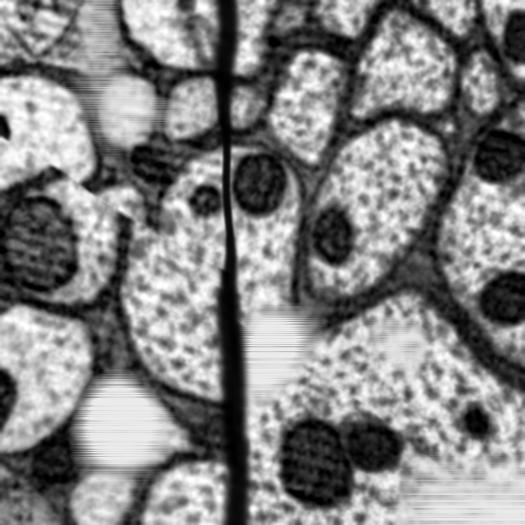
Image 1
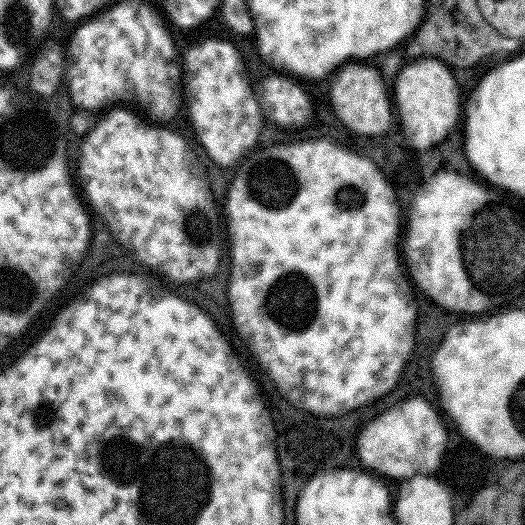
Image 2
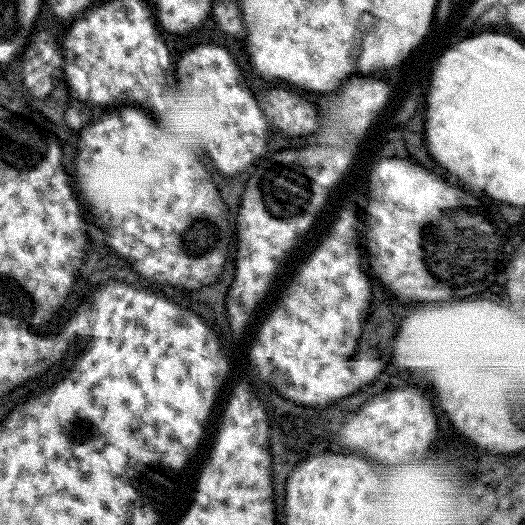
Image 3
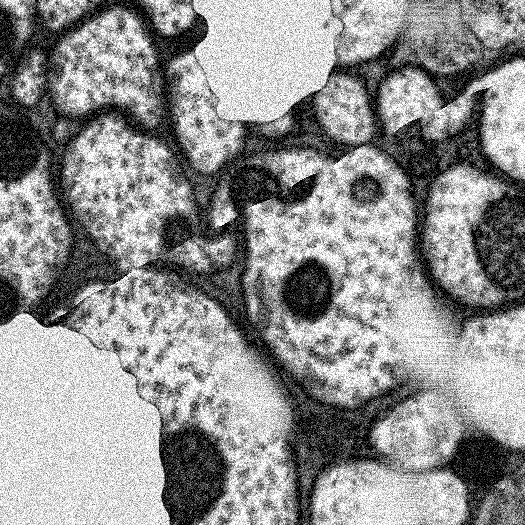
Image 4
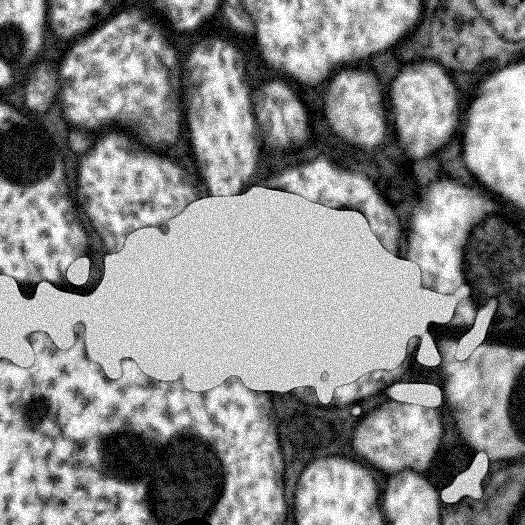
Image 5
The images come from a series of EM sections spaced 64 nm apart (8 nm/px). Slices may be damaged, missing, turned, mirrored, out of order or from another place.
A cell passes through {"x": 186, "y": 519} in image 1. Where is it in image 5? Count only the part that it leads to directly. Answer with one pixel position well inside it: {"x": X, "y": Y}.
{"x": 336, "y": 507}

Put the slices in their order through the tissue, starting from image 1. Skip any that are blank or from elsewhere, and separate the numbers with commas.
1, 3, 4, 2, 5

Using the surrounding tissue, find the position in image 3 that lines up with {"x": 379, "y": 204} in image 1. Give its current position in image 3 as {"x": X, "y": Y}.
{"x": 149, "y": 207}

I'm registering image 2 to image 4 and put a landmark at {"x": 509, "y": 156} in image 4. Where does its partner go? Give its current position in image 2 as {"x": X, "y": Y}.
{"x": 493, "y": 165}

